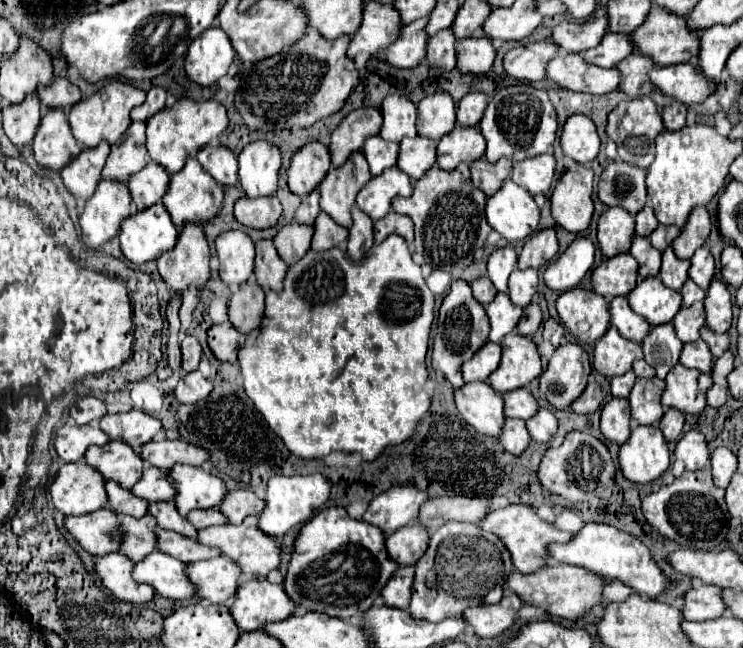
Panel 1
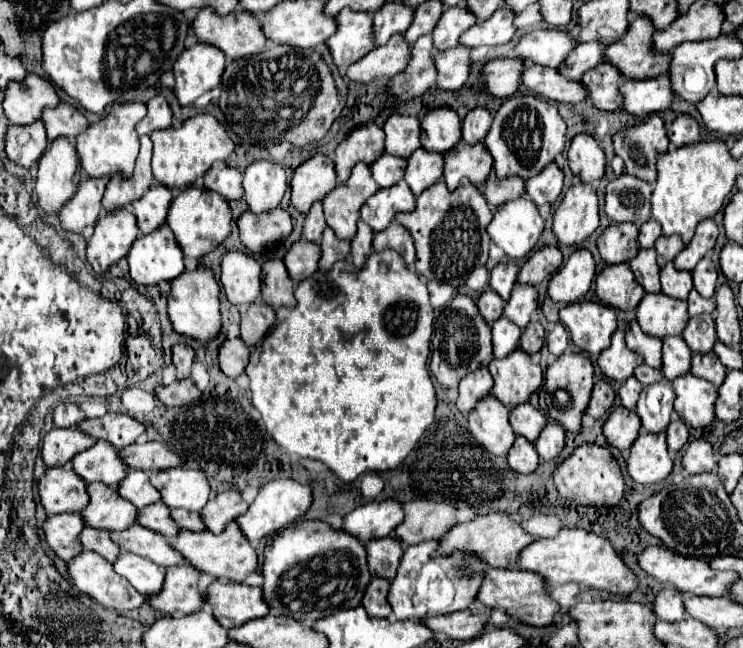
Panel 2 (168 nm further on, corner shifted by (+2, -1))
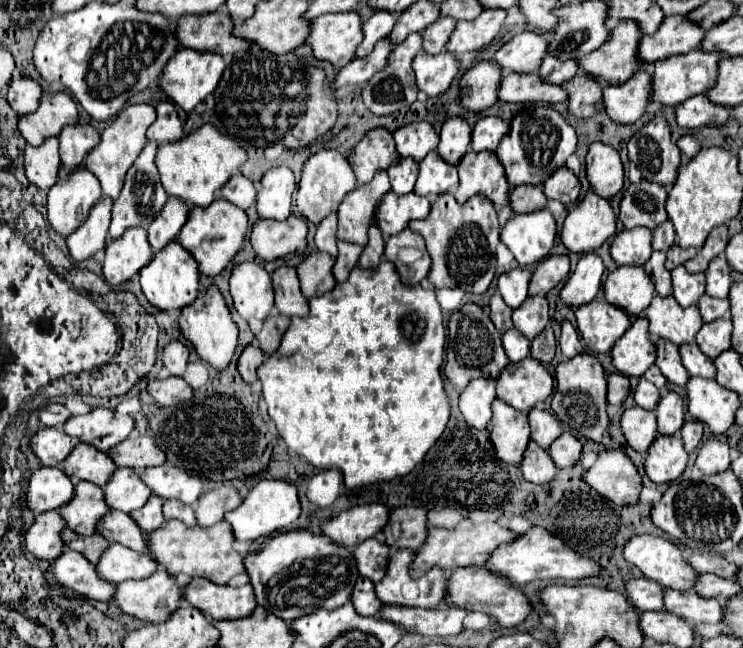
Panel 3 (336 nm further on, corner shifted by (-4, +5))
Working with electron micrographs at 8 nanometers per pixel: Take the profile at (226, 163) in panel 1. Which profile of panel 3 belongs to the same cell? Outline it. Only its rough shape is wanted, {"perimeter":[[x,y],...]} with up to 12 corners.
{"perimeter":[[242,173],[218,193],[248,211],[256,203],[256,187]]}

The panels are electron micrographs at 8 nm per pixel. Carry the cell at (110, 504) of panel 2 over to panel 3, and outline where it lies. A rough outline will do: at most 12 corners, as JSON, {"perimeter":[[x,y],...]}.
{"perimeter":[[78,481],[60,515],[78,535],[94,535],[108,511],[104,493]]}

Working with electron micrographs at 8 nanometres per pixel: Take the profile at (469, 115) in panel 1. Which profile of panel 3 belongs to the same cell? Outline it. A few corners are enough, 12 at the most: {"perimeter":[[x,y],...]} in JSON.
{"perimeter":[[480,117],[472,131],[474,151],[496,151],[508,133],[500,117]]}

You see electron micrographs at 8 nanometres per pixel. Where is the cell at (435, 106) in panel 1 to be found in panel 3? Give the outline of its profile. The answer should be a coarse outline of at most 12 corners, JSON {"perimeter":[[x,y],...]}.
{"perimeter":[[446,119],[440,131],[440,157],[450,165],[468,153],[470,125]]}

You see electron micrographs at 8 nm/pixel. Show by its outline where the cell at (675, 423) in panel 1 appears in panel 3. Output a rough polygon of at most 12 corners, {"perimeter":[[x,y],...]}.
{"perimeter":[[686,421],[682,439],[686,451],[692,453],[700,447],[704,425]]}

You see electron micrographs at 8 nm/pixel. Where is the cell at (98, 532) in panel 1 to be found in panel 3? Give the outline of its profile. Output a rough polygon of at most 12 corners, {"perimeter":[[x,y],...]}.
{"perimeter":[[58,511],[34,517],[24,547],[36,559],[54,561],[62,553]]}

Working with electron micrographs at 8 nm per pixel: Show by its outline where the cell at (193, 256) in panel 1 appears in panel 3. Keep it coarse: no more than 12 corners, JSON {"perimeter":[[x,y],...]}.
{"perimeter":[[216,287],[188,305],[180,329],[216,371],[230,365],[238,327]]}

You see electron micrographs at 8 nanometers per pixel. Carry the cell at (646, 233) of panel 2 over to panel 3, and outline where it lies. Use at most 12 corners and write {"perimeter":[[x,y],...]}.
{"perimeter":[[672,221],[654,229],[654,251],[668,251],[676,243]]}

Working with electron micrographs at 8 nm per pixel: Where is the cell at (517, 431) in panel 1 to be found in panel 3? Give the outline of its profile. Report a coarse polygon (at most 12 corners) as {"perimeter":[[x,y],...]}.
{"perimeter":[[528,443],[520,469],[536,485],[558,471],[548,451]]}

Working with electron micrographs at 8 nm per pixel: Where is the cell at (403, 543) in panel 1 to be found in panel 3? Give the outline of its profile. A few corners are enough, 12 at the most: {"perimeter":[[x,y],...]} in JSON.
{"perimeter":[[380,539],[354,547],[358,573],[378,583],[390,555]]}

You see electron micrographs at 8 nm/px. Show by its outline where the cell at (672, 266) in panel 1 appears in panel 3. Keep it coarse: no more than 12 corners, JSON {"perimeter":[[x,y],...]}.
{"perimeter":[[682,265],[672,271],[674,299],[696,305],[706,291],[704,273],[692,275]]}

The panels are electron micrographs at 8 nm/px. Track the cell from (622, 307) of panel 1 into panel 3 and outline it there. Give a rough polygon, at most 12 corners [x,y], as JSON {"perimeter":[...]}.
{"perimeter":[[656,341],[656,365],[670,383],[686,387],[678,347]]}

